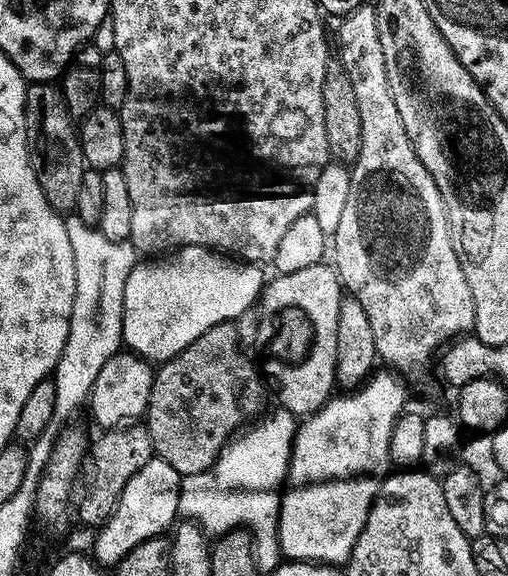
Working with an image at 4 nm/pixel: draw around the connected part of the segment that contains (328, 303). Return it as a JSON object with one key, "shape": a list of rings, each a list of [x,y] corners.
{"shape":[[[329,264],[301,268],[290,274],[273,276],[264,283],[259,299],[261,319],[258,322],[257,342],[269,342],[269,359],[265,370],[277,385],[277,398],[284,409],[295,416],[317,413],[329,401],[335,390],[336,376],[336,328],[339,323],[340,302],[343,287],[336,269]]]}

